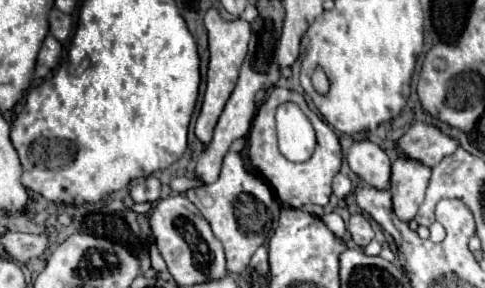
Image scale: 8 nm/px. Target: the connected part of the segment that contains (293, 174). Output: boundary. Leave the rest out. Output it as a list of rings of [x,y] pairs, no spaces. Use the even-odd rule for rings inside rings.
[[[277,87],[277,91],[271,91],[267,95],[267,101],[261,105],[261,109],[257,111],[255,119],[253,119],[253,127],[249,133],[249,159],[253,163],[253,167],[257,167],[261,171],[261,175],[273,185],[279,201],[287,207],[301,207],[307,203],[315,203],[315,205],[327,205],[329,203],[329,195],[331,195],[331,179],[333,175],[341,169],[341,161],[343,161],[343,151],[339,147],[337,135],[333,133],[333,129],[323,123],[323,119],[309,107],[309,103],[305,101],[305,97],[297,91],[285,89],[285,87]],[[293,101],[297,105],[301,105],[301,111],[307,115],[307,119],[311,121],[311,125],[315,127],[317,133],[317,147],[315,153],[309,161],[305,163],[291,163],[287,161],[279,147],[277,147],[277,131],[275,131],[275,111],[281,103]]]

